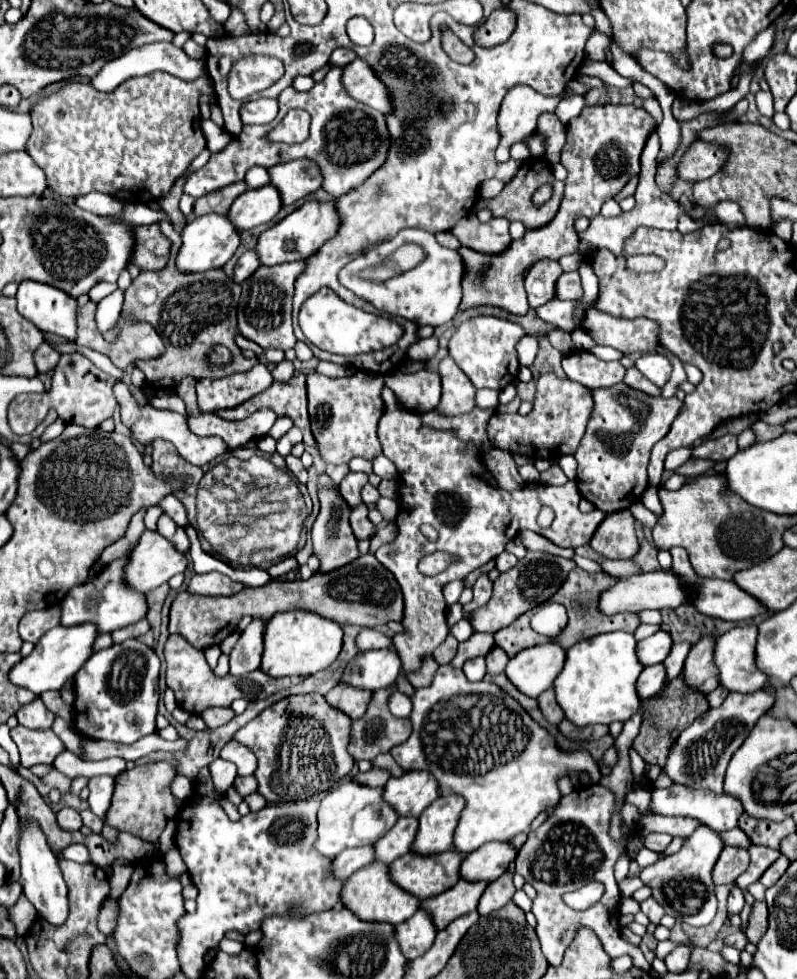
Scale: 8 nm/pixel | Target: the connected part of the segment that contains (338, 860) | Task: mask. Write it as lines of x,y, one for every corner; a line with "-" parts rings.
373,845
371,847
357,847
357,849
347,849
339,853
333,861
333,873
341,881
349,879
357,869
373,863

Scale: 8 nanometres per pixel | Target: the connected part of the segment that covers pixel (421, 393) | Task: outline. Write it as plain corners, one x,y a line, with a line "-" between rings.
427,369
411,375
391,371
385,375
385,385
411,413
433,411
441,399
441,375

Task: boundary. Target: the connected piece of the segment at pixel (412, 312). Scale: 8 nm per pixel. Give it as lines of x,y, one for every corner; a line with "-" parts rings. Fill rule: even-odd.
403,229
393,239
377,245
375,249
359,255
349,265
345,265
339,273
339,283
343,287
347,287
349,291
353,291
355,295
359,295
361,299
369,301
373,307
377,307
389,315
399,315
399,317
417,321
421,327
425,327
425,325
437,327
437,325
443,325
455,317
459,303
461,303
461,295
463,295
463,291
461,291
463,275
465,275
465,263
457,251
441,247
437,243
435,235
431,235
423,229
-
405,243
421,245
427,251
425,261
419,263
417,267
397,275
397,277
387,279
387,281
367,281
367,279
359,277
359,273
365,267
379,265
383,259
387,259
391,253
395,253

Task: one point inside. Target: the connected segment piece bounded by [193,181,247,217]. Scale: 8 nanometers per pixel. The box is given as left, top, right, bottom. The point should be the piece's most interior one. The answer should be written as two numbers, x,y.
219,201

